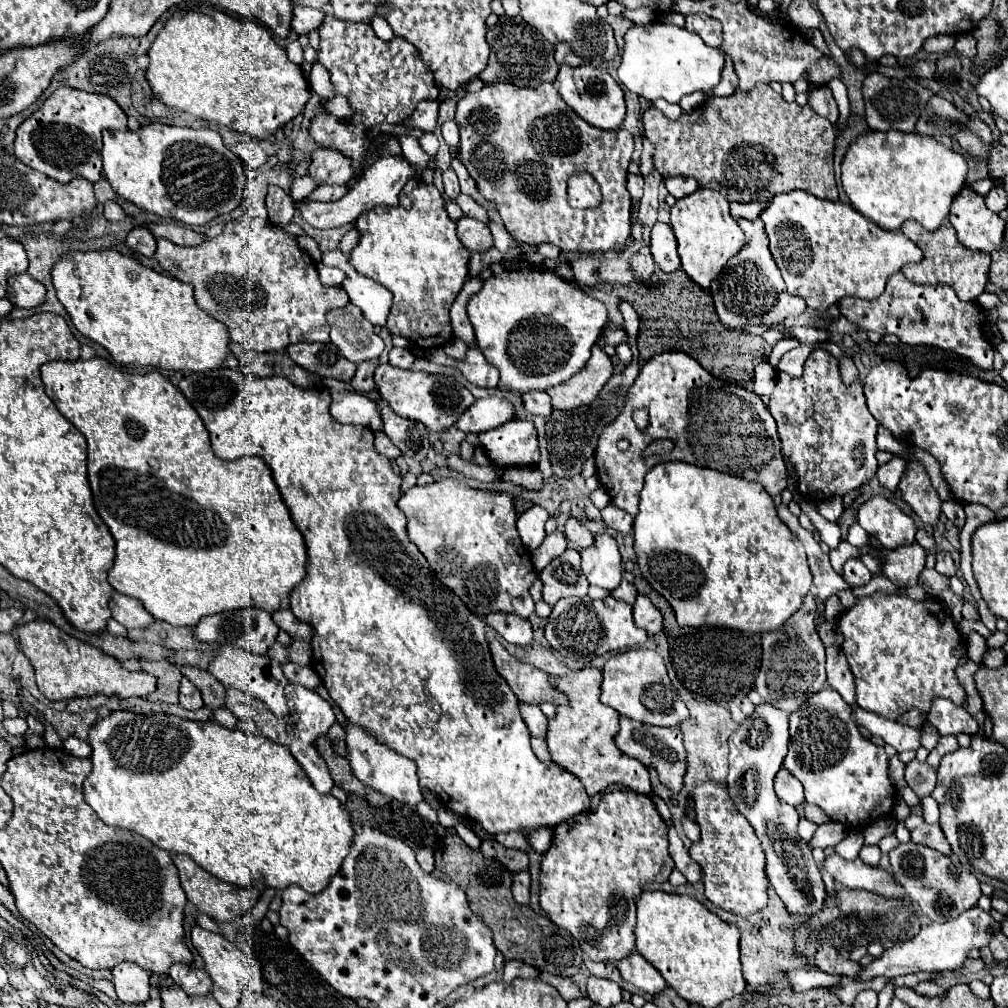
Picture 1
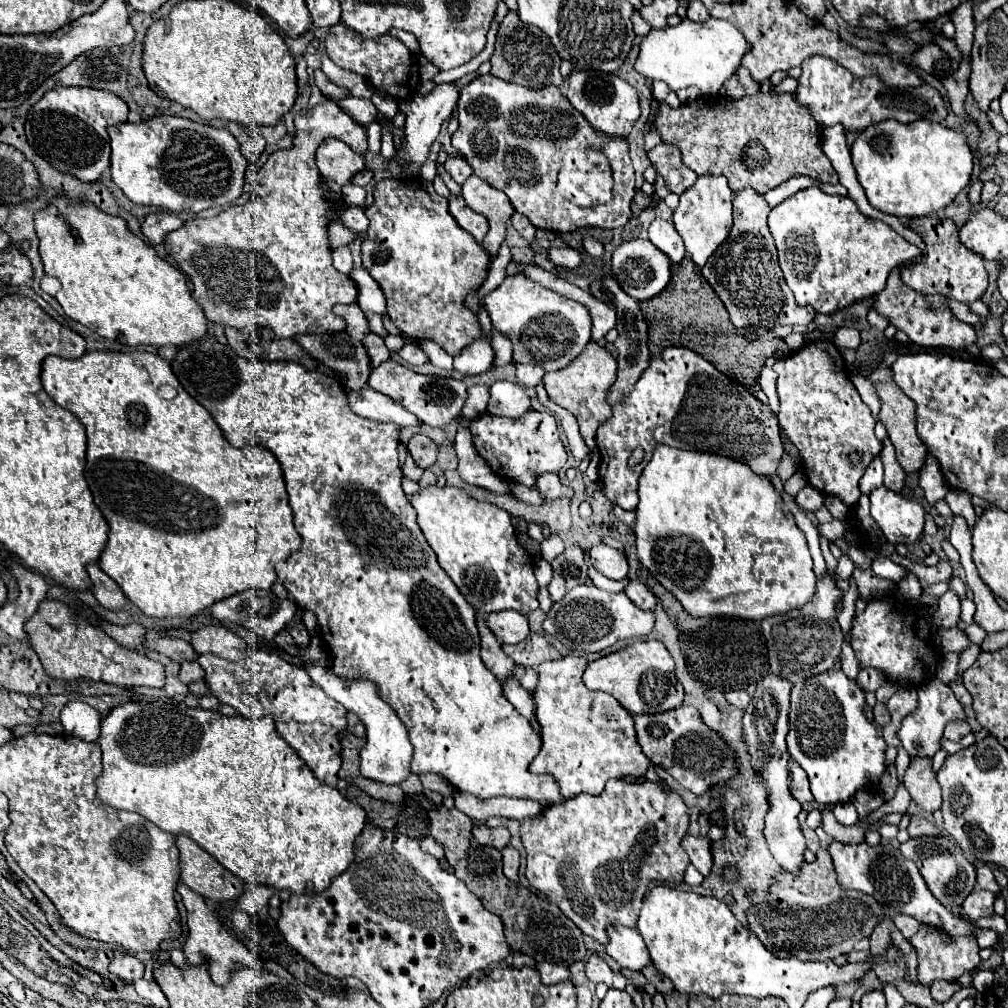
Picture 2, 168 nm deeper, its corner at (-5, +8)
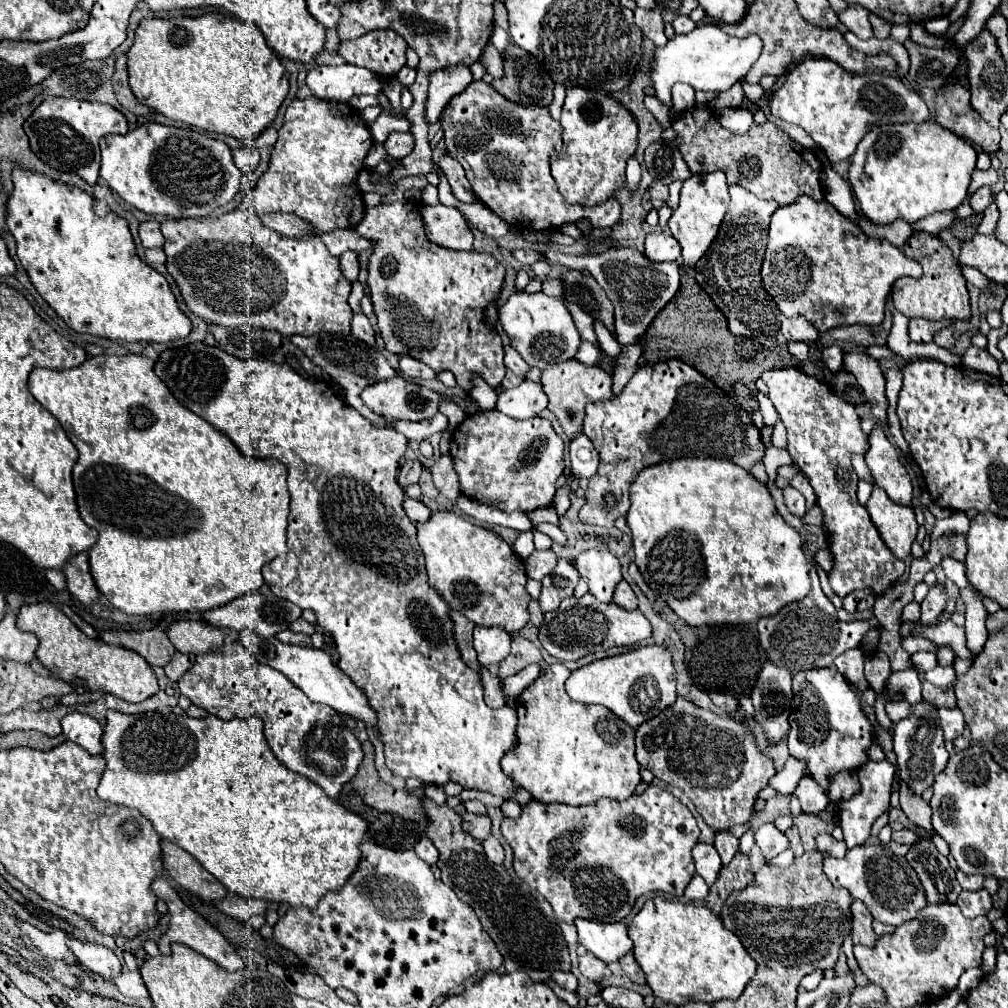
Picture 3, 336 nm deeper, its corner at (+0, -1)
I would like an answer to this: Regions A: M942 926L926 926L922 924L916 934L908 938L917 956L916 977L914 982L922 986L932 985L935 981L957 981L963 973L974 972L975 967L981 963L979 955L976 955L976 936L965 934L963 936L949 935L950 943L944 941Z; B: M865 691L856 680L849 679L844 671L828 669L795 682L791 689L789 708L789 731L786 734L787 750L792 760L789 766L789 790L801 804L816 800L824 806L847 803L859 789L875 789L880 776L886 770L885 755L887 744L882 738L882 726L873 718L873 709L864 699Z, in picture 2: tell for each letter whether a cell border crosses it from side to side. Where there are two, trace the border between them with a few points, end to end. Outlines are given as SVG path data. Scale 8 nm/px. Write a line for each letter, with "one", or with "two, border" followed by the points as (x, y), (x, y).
A: one
B: two, border (792, 761), (797, 763), (806, 774), (809, 791), (815, 799)

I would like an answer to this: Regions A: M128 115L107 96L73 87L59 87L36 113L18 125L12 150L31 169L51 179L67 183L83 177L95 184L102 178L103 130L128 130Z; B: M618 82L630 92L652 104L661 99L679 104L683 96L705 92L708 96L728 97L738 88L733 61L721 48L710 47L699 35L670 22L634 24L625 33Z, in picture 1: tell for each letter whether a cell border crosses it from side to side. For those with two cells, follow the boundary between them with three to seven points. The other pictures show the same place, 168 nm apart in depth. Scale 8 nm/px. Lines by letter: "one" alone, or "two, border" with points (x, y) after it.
A: one
B: two, border (724, 54), (720, 79), (711, 90), (712, 95)

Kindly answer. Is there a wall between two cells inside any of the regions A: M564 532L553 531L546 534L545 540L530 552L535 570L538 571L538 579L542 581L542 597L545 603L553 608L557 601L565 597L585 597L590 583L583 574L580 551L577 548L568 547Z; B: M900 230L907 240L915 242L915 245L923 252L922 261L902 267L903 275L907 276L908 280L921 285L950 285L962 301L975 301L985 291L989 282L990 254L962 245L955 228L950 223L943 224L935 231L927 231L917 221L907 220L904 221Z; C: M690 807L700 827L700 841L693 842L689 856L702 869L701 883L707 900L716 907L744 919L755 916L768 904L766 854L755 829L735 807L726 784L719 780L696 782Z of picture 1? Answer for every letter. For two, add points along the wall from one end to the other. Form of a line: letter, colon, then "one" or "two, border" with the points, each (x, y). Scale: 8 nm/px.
A: two, border (568, 547), (559, 556), (550, 560), (538, 572)
B: one
C: one

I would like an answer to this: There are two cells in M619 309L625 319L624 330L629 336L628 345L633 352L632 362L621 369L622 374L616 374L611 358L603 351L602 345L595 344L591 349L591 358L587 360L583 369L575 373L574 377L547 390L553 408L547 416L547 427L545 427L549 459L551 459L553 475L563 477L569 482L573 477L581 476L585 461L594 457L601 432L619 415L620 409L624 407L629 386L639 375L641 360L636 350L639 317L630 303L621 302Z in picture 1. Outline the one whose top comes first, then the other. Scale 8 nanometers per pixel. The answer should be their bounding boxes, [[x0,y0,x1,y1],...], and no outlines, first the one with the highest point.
[[545,302,641,482],[547,344,616,411]]

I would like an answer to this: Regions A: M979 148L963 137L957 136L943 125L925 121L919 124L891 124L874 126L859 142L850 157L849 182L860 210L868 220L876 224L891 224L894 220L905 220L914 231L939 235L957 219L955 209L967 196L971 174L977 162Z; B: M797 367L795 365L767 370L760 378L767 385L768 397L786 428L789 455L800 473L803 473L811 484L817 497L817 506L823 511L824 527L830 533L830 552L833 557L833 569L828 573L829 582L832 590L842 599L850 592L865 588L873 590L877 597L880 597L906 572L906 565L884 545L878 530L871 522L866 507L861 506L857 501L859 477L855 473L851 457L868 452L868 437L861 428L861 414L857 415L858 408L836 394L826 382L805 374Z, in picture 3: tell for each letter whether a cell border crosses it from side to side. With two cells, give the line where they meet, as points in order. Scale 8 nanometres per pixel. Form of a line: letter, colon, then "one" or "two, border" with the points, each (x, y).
A: two, border (954, 209), (929, 214), (912, 225)
B: one

